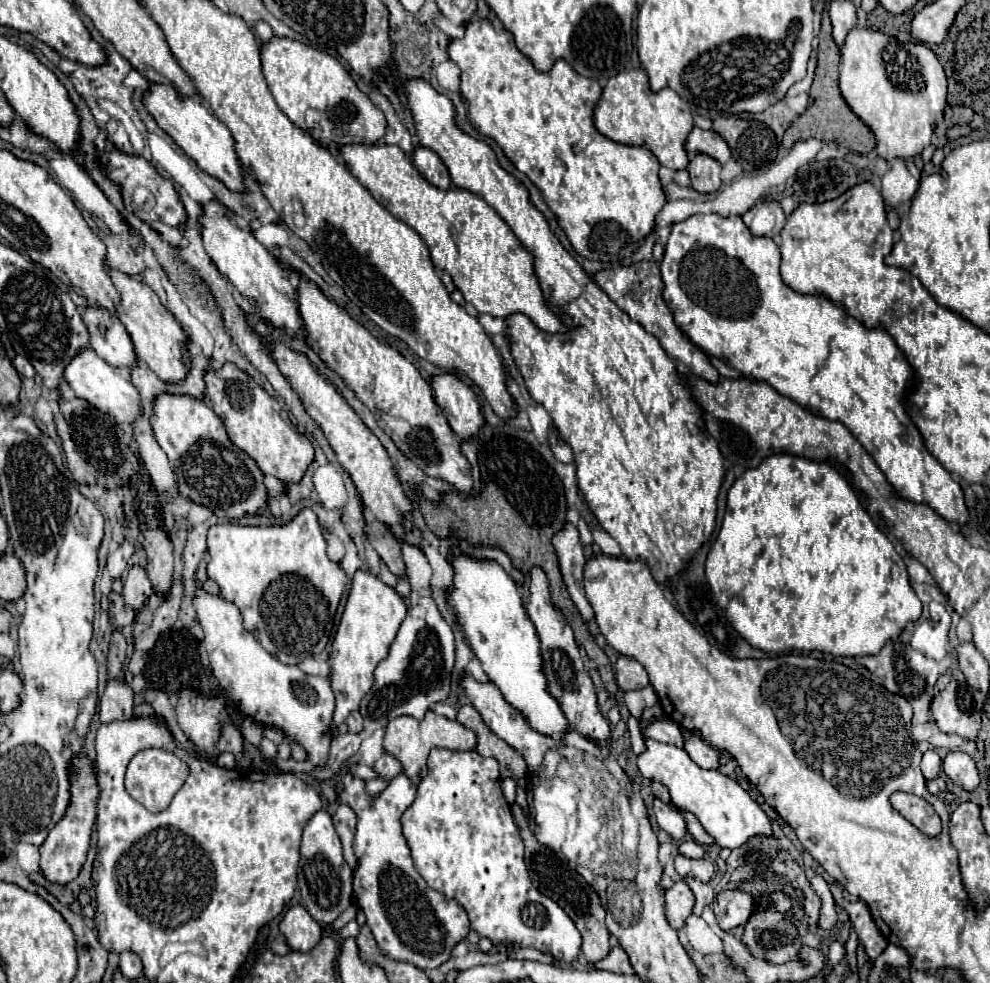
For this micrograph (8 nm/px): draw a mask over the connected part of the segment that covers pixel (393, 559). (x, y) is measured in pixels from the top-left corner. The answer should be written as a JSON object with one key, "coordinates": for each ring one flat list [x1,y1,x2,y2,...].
{"coordinates":[[369,521,367,527,367,537,371,541,371,545,375,547,375,551,379,553,379,557,387,563,389,571,395,577,407,577,405,573,405,563,401,561,401,545,399,541,391,535,391,531,387,529,387,525,379,523,379,521]]}

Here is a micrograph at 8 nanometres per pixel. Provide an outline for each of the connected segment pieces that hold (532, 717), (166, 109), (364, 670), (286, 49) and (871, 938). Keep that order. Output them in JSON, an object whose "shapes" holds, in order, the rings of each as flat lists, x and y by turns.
{"shapes":[[[457,553,451,565,455,571,455,589,449,591,449,603,457,609,459,625,485,673,499,687,505,701,513,705,535,731,563,741,571,725,561,709,561,701,547,689,549,681,543,671,541,639,525,613,517,583,495,561,475,561]],[[151,85,143,99,143,105,155,117,159,127,191,157,201,171,221,181,229,191,245,193,245,177,241,173,243,165,237,157,235,141,229,129,209,111,209,107,199,97,179,97,179,93,169,85]],[[365,571,355,573,347,597,347,605,329,655,329,665,331,665,329,681,337,699,337,707,333,713,333,727,339,727,351,711,359,709,361,699,373,685,373,671,379,665,379,661,387,657,389,647,405,615,407,615,407,605,397,595,395,589,387,587,375,575,369,575]],[[273,37,265,47,261,49,261,65,263,65,263,75,267,79,269,91,273,93,279,109,304,131,318,129,321,125,321,137,319,143,323,147,335,147,337,153,341,153,343,145,377,145,379,139,385,137,387,133,387,121,383,111,355,85,351,75,343,69,343,65,331,57,329,53,317,51,309,45,303,45,299,41,287,39,287,37]],[[857,901,857,903,847,903,845,909,851,915,851,923,853,923,861,943,865,945,869,959,873,961,873,957,879,957,883,953,883,949,887,947,887,941,879,933,877,925,869,913,869,907,865,905,865,901]]]}

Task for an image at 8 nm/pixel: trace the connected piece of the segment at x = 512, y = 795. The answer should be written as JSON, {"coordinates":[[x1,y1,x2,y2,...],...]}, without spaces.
{"coordinates":[[507,778,501,781,501,789,509,804,515,803,517,783,514,779]]}

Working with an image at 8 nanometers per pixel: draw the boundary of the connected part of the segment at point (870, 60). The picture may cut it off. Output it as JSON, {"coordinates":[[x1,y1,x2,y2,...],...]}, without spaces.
{"coordinates":[[853,27,841,47,839,87,851,111,865,121,877,139,877,155,885,161,911,159,929,147,935,115,943,113,947,79,935,53,921,43,901,43,869,27]]}

